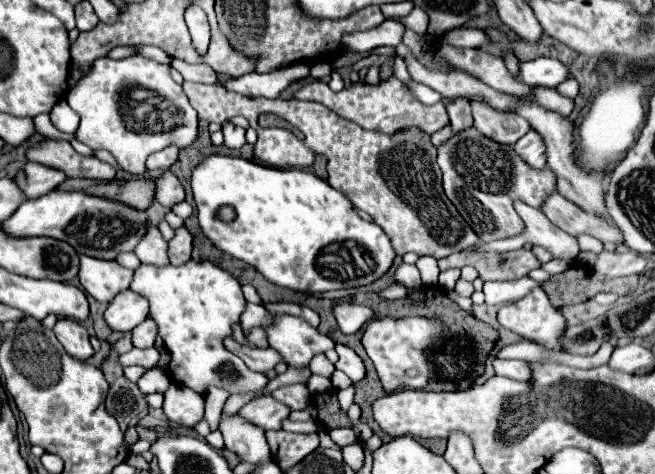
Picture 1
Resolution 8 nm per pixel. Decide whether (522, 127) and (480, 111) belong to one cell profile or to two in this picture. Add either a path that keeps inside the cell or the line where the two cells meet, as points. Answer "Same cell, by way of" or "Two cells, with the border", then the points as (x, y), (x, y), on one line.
Same cell, by way of (502, 119)

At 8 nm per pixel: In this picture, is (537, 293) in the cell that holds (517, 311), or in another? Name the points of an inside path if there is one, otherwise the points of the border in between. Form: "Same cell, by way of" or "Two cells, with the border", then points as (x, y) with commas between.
Same cell, by way of (533, 316), (542, 302)

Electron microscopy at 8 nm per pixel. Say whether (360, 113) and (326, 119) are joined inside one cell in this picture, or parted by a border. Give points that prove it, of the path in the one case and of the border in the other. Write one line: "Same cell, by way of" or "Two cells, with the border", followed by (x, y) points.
Two cells, with the border (294, 97), (296, 100), (319, 102), (326, 106), (326, 108), (336, 112), (338, 116), (351, 120), (362, 128), (389, 135), (394, 134)

